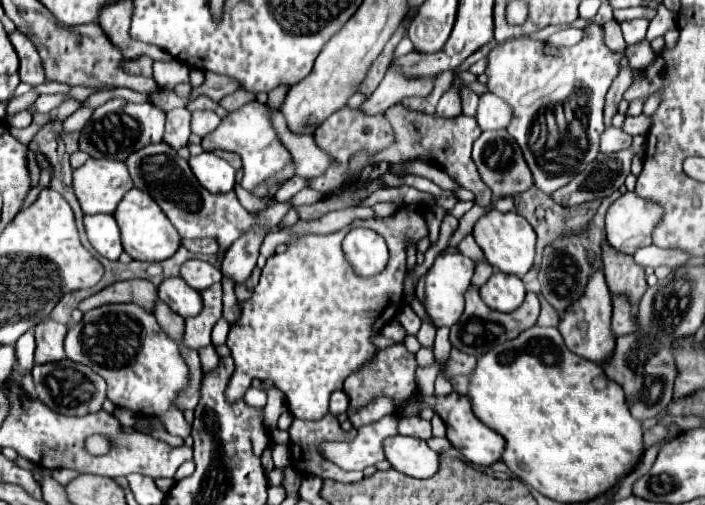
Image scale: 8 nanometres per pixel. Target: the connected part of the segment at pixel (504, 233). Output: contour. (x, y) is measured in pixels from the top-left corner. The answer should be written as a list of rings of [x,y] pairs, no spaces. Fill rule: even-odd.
[[[489,210],[485,216],[481,216],[473,228],[473,236],[475,242],[481,246],[487,262],[497,268],[499,272],[505,274],[515,274],[515,276],[525,276],[535,260],[535,230],[531,228],[531,224],[519,216],[517,212],[497,212],[497,210]]]

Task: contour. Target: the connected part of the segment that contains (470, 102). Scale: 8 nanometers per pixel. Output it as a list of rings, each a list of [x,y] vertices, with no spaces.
[[[461,86],[459,94],[461,94],[461,102],[463,102],[463,114],[467,114],[467,116],[475,116],[479,96],[477,96],[477,94],[473,94],[467,86]]]

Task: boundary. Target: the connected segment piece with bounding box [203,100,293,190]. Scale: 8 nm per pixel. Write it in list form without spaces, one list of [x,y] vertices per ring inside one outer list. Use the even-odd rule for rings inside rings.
[[[257,100],[247,102],[245,106],[241,106],[239,110],[231,112],[227,118],[223,118],[219,128],[203,138],[203,148],[205,150],[223,148],[223,150],[233,150],[241,156],[245,174],[243,174],[240,185],[245,190],[255,190],[259,184],[273,178],[287,164],[293,162],[291,152],[283,146],[283,142],[279,140],[273,124],[271,124],[271,112],[273,112],[273,108],[267,106],[267,104],[261,104]]]

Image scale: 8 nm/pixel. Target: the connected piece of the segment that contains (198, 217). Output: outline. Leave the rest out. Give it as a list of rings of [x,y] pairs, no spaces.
[[[167,142],[149,144],[149,146],[133,152],[125,160],[125,164],[129,168],[133,186],[147,192],[159,204],[159,208],[165,212],[165,216],[169,218],[169,222],[175,226],[175,230],[179,232],[179,236],[183,240],[215,238],[215,240],[219,240],[219,246],[223,250],[227,250],[227,248],[231,248],[231,244],[237,238],[245,236],[255,226],[259,226],[265,234],[269,234],[291,208],[287,202],[277,202],[277,204],[261,210],[259,214],[251,214],[239,204],[235,192],[227,192],[227,194],[207,192],[197,182],[195,174],[189,168],[189,162],[185,158],[181,158],[177,154],[177,150],[171,148]]]

